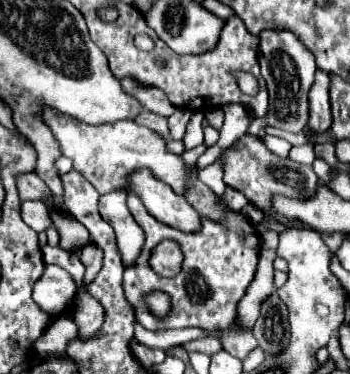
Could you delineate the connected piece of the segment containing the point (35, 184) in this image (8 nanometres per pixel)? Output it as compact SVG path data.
M37 173L21 175L17 179L17 189L19 189L21 201L49 201L53 197L49 187L45 187L45 183Z

